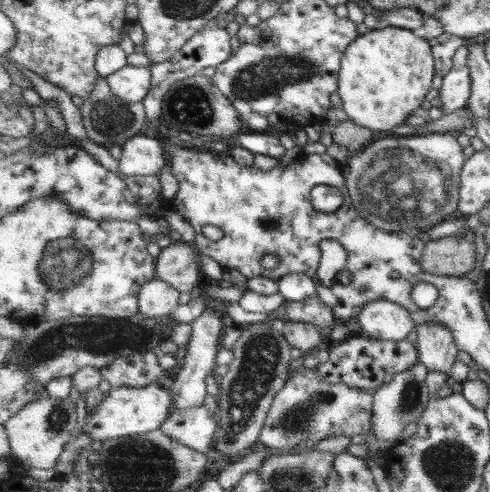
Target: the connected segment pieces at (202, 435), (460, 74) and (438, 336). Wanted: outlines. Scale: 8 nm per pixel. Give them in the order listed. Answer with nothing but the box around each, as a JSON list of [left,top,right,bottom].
[[162,405,217,455],[439,44,470,114],[415,323,458,375]]

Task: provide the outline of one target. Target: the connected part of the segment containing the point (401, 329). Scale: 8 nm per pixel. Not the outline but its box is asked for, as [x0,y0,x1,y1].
[352,300,415,341]

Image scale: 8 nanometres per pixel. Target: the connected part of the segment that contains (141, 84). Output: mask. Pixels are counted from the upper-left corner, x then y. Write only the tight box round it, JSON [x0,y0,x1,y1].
[106,65,152,104]

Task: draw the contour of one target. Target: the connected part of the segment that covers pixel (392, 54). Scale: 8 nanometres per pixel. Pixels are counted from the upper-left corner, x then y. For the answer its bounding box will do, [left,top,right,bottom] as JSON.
[337,28,434,136]

